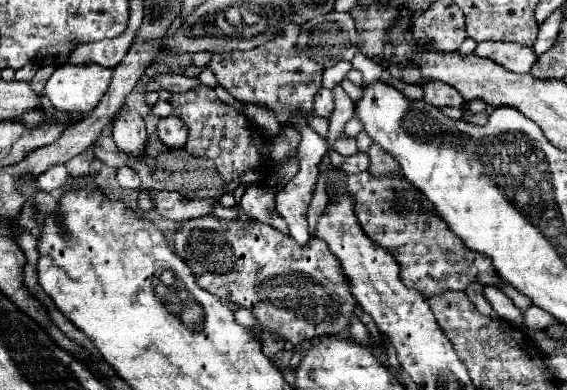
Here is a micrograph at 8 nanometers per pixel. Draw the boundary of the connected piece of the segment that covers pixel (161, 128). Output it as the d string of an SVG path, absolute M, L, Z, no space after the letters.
M178 116L162 118L158 124L158 138L168 148L184 148L188 140L188 126Z

